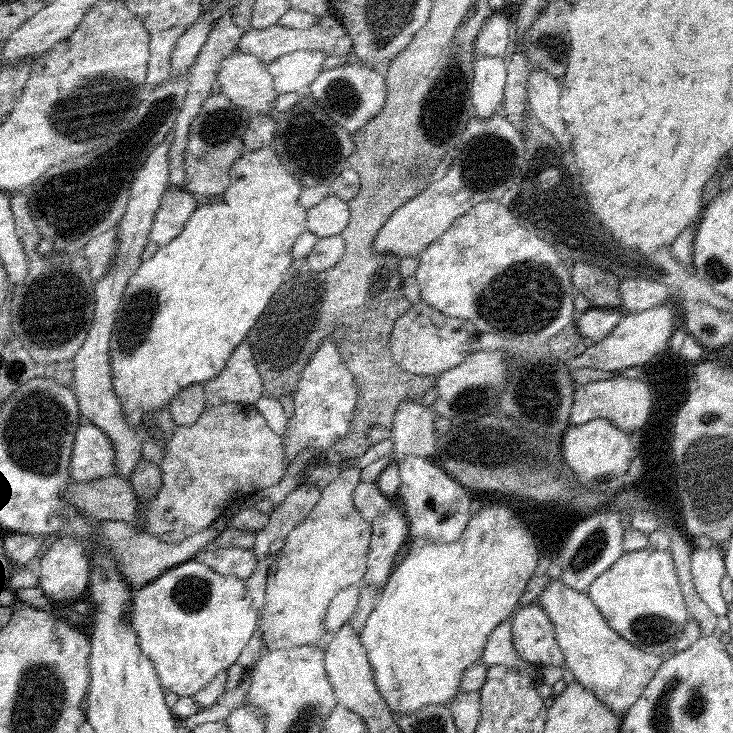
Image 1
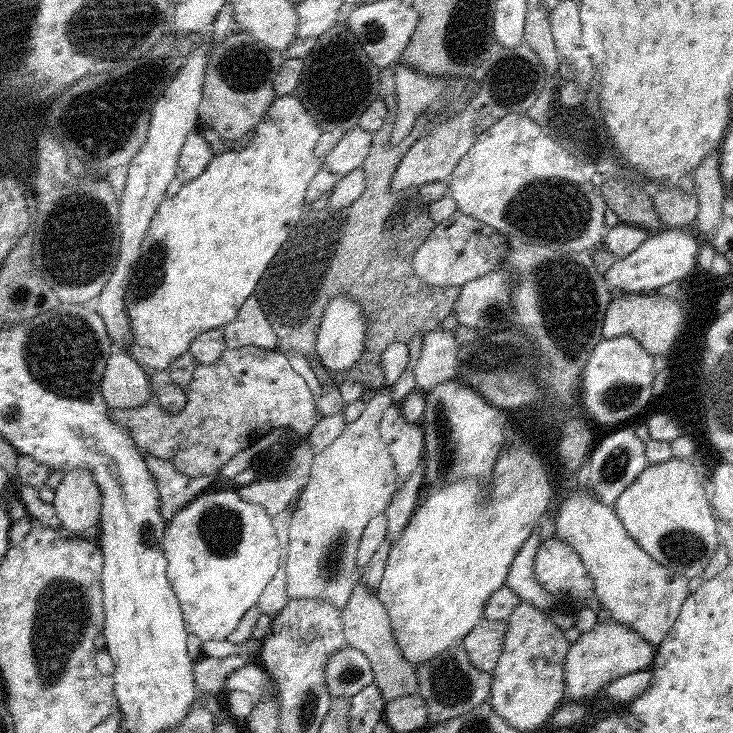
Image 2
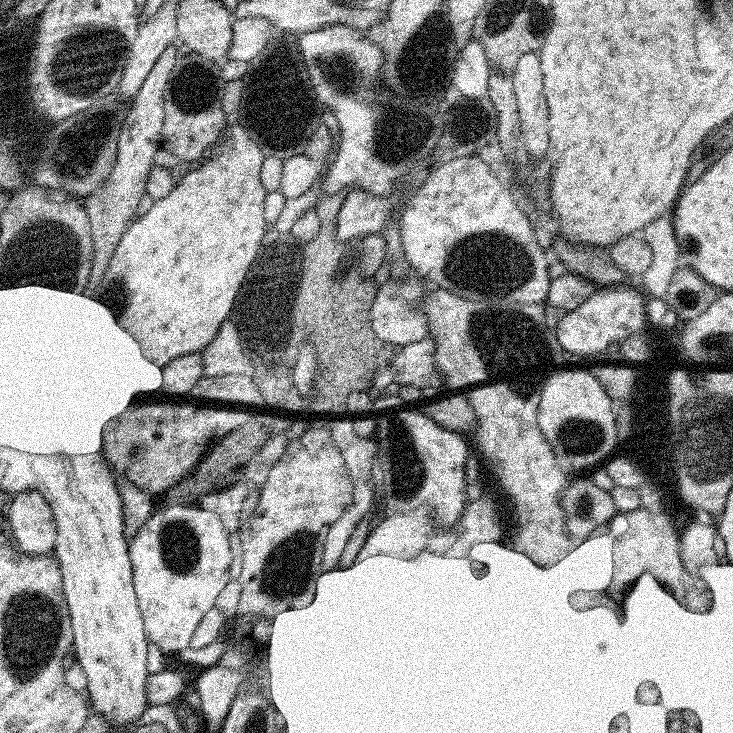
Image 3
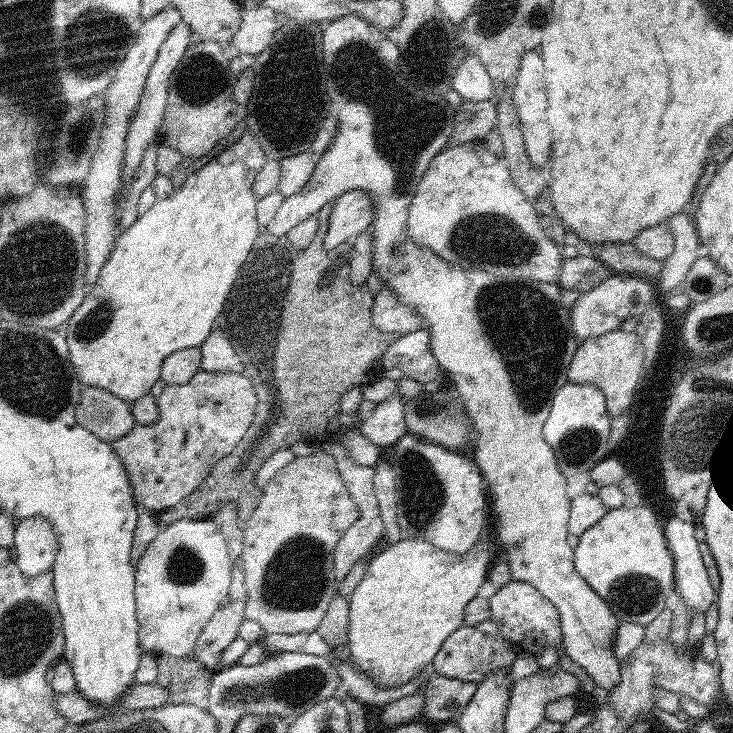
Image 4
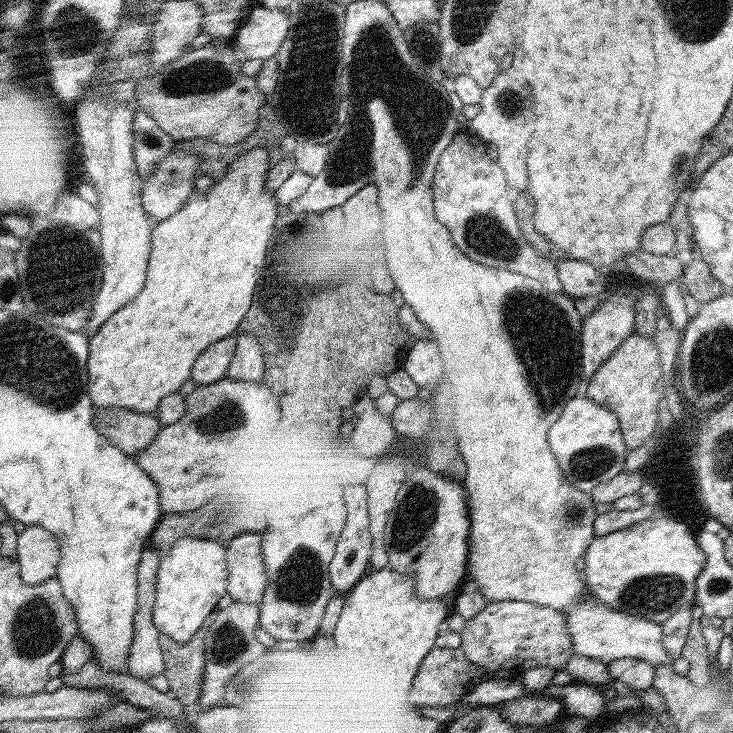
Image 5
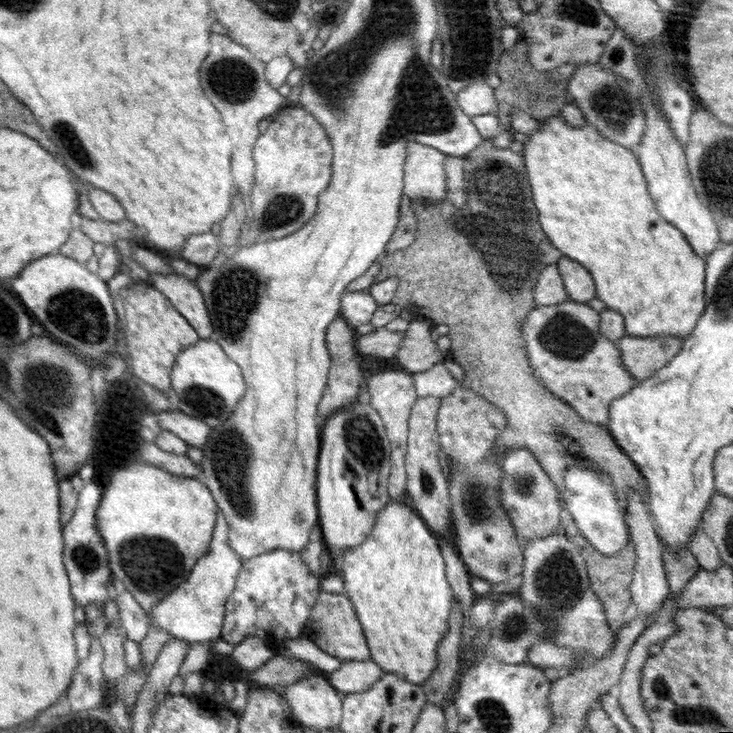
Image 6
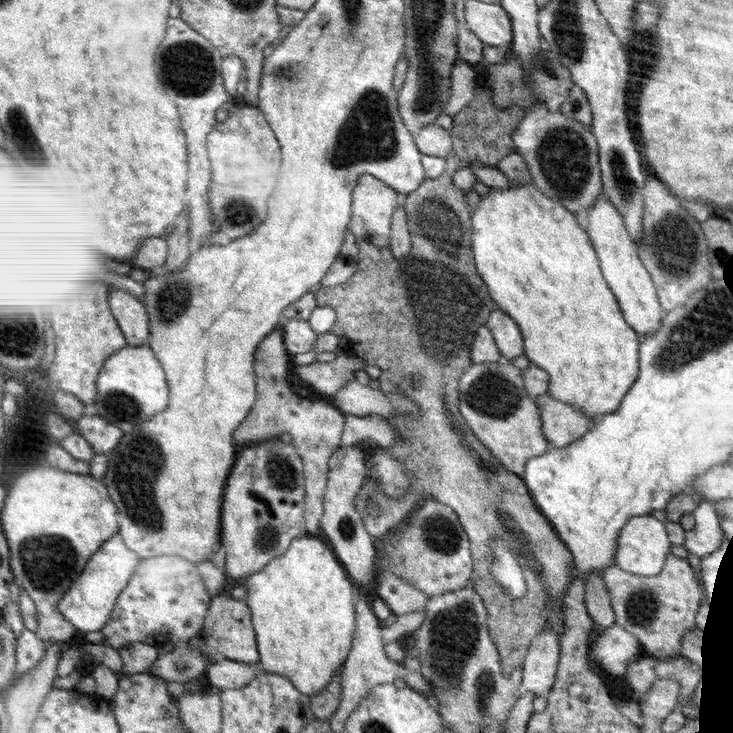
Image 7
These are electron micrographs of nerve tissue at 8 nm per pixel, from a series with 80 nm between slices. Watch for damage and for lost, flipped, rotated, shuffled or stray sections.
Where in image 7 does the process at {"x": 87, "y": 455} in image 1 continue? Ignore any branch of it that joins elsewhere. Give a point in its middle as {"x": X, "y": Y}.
{"x": 561, "y": 425}

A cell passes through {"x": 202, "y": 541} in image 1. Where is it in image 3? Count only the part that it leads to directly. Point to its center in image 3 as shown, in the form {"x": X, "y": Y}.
{"x": 139, "y": 505}

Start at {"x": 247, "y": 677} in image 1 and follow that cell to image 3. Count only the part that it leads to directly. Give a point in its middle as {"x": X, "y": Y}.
{"x": 163, "y": 687}

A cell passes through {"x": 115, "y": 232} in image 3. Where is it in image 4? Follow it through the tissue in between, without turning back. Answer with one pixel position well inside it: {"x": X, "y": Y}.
{"x": 148, "y": 117}

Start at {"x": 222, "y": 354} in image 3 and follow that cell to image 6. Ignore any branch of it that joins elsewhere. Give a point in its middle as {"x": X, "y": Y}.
{"x": 549, "y": 291}

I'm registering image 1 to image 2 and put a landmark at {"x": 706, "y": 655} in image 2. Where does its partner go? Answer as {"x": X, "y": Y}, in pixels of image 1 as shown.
{"x": 666, "y": 732}

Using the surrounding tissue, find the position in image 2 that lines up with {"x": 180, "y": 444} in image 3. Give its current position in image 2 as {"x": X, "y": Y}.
{"x": 224, "y": 442}

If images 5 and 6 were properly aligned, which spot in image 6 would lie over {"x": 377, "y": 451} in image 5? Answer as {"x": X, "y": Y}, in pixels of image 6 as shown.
{"x": 405, "y": 366}

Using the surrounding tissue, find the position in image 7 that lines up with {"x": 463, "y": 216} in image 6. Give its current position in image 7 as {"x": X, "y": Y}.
{"x": 402, "y": 257}

